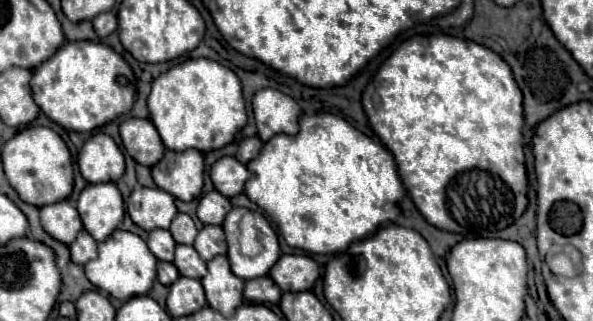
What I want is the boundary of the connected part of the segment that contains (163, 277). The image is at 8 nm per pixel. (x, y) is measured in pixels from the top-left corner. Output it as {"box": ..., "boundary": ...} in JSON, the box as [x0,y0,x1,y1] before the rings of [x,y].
{"box":[157,262,179,286],"boundary":[[[159,262],[157,264],[157,278],[159,278],[161,284],[169,286],[169,284],[173,284],[179,278],[179,270],[171,262]]]}

